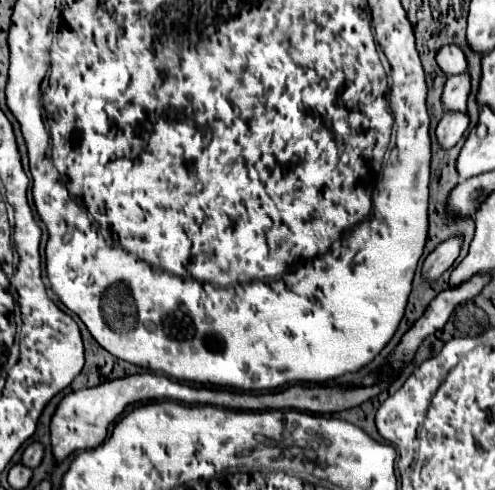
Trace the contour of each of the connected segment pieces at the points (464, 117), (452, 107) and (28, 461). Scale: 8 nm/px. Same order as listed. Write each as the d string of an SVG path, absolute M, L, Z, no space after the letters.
M444 114L436 126L436 140L442 148L452 148L468 128L468 114Z
M466 72L448 78L442 92L442 108L448 112L464 112L468 94L470 94L470 78Z
M32 442L26 450L24 450L24 454L22 454L22 464L24 466L28 466L28 468L36 468L40 462L42 462L42 456L44 456L44 452L42 452L42 444L38 444L38 442Z

